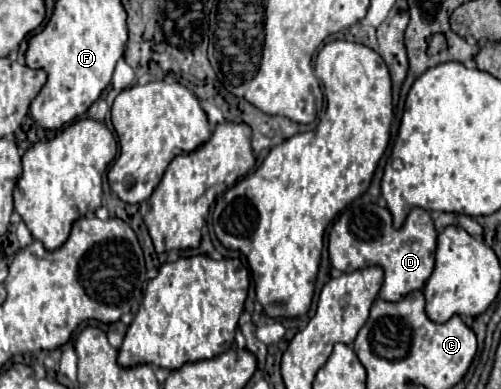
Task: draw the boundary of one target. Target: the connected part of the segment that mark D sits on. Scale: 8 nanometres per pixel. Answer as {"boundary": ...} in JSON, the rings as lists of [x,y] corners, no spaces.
{"boundary":[[[354,202],[340,212],[328,236],[330,262],[340,272],[354,272],[358,268],[380,266],[384,270],[384,284],[380,298],[388,302],[400,302],[410,290],[422,290],[430,274],[434,272],[436,252],[436,228],[430,214],[422,208],[414,208],[408,214],[408,222],[400,230],[392,226],[388,208],[378,204]]]}

